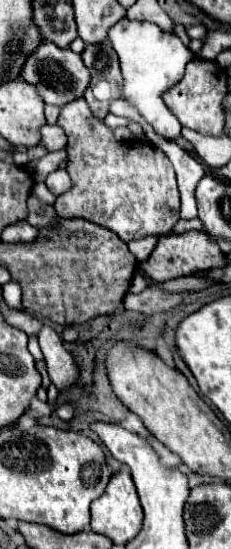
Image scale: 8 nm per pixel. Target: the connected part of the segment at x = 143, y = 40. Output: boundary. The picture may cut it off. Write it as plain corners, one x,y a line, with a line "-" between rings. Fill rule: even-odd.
122,18
122,22
110,30
108,40
120,58
124,98
128,98
140,110
140,114
154,126
158,134
168,140
176,140
181,135
182,125
162,100
162,92
182,80
184,66
192,60
192,52
176,34
164,32
152,22
132,22
128,18

